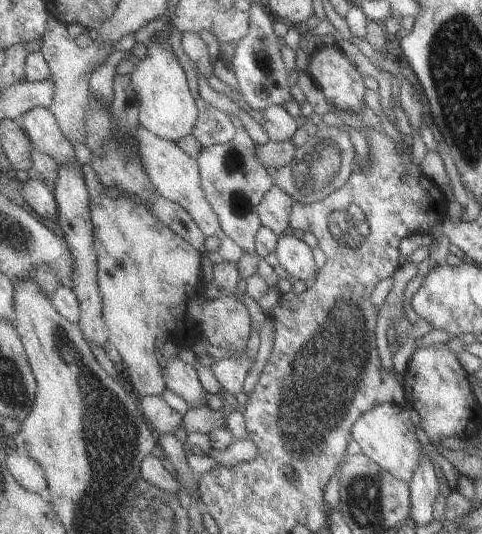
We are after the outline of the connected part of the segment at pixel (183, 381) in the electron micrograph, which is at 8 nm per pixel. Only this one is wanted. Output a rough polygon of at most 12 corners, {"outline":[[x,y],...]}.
{"outline":[[171,359],[163,374],[189,406],[207,404],[198,366]]}

